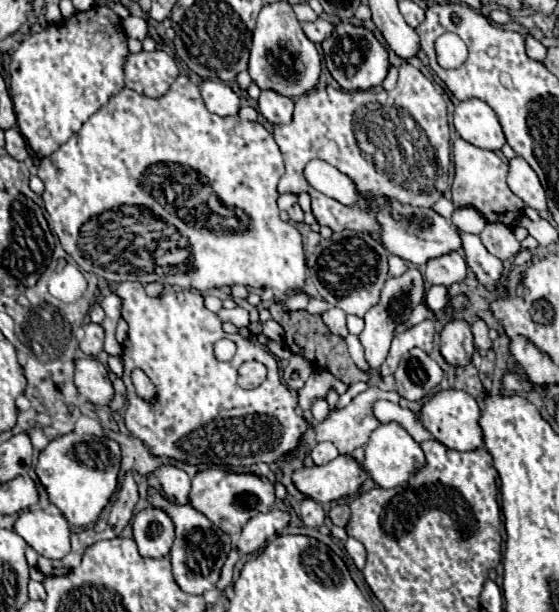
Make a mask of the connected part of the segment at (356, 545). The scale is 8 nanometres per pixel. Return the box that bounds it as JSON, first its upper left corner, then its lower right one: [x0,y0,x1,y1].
[345,538,365,570]

